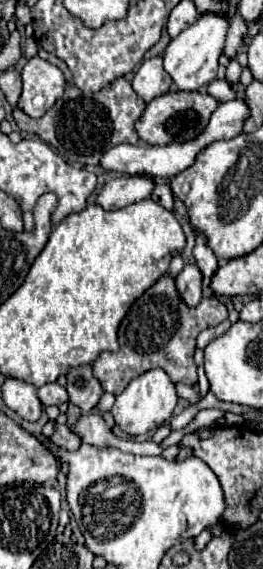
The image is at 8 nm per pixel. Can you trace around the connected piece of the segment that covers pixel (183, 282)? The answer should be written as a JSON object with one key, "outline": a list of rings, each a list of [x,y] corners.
{"outline":[[[195,262],[185,264],[185,268],[179,272],[177,288],[183,300],[187,300],[187,304],[199,304],[203,296],[203,274]]]}

